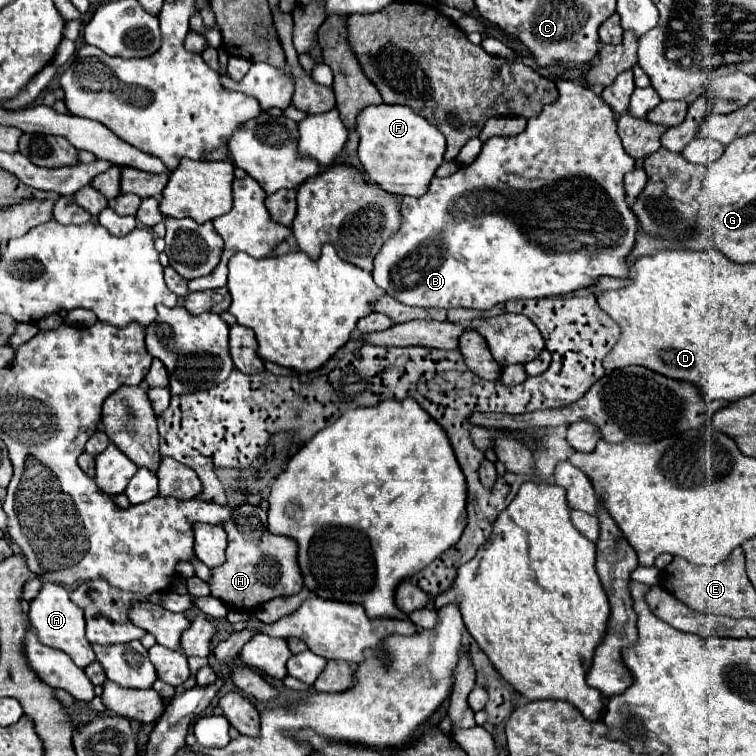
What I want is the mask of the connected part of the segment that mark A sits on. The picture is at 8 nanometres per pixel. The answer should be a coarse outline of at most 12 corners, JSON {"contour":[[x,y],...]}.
{"contour":[[46,582],[28,618],[44,646],[78,668],[96,660],[84,614],[64,586]]}

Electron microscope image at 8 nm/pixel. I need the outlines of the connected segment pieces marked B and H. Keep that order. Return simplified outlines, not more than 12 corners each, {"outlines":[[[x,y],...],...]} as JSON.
{"outlines":[[[560,80],[420,196],[374,282],[476,308],[628,278],[610,106]],[[264,508],[224,524],[214,598],[254,612],[304,582],[298,544],[268,532]]]}

